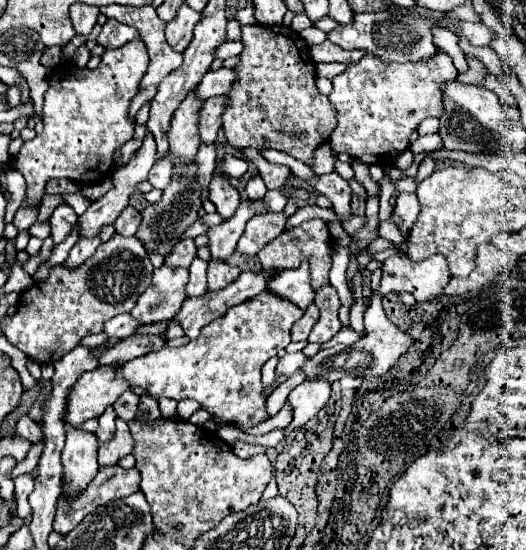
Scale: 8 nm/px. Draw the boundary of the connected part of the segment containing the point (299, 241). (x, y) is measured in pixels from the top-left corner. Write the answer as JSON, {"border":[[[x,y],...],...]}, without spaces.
{"border":[[[309,220],[303,222],[299,226],[293,226],[291,230],[285,230],[285,234],[277,236],[275,240],[271,240],[259,254],[259,262],[263,266],[263,270],[289,270],[289,268],[297,268],[303,260],[309,260],[311,264],[311,278],[313,278],[313,288],[319,290],[321,286],[325,286],[329,282],[329,268],[331,268],[331,260],[329,260],[329,252],[333,248],[333,238],[329,234],[329,228],[323,220]]]}

